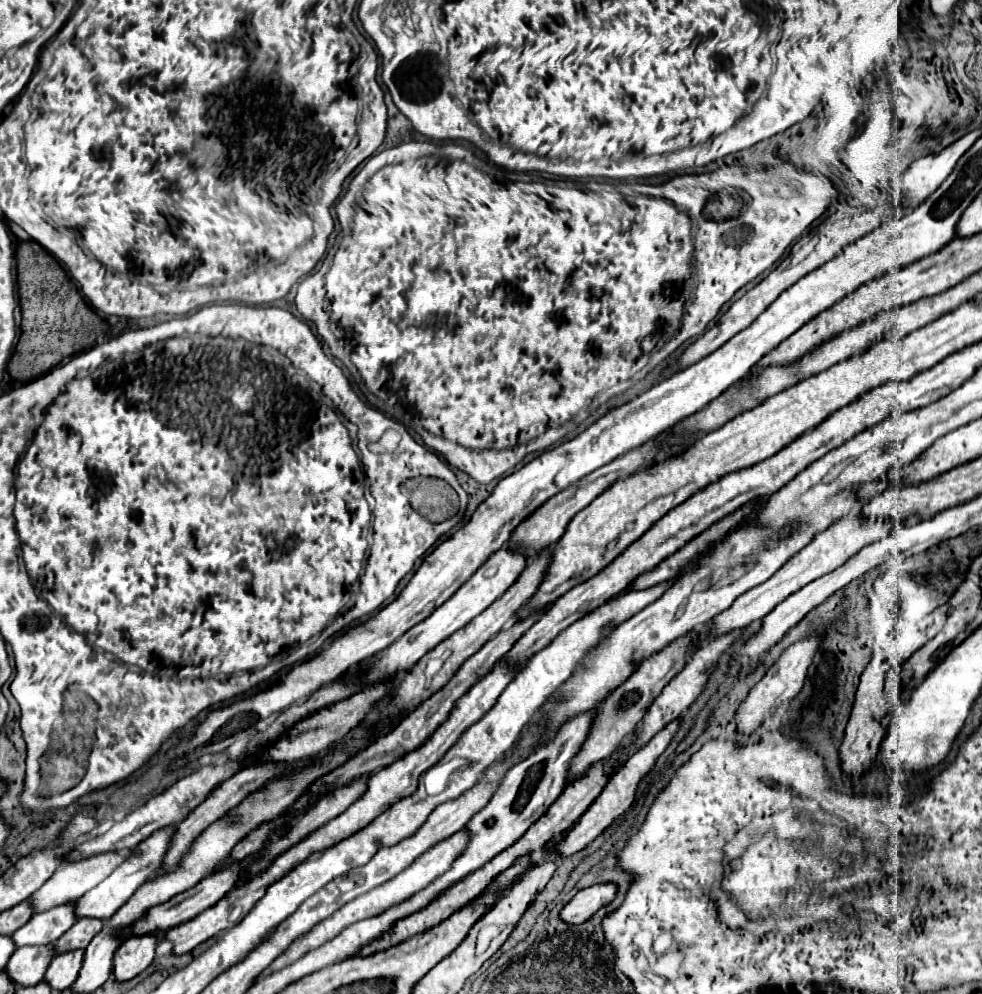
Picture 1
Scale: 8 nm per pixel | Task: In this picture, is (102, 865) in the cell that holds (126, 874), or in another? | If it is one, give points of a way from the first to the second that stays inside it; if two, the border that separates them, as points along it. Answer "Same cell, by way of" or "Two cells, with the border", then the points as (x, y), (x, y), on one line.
Two cells, with the border (75, 904), (86, 892), (89, 892), (100, 882), (108, 878), (108, 876), (111, 876), (112, 872), (119, 868), (120, 864), (124, 863), (128, 852)

